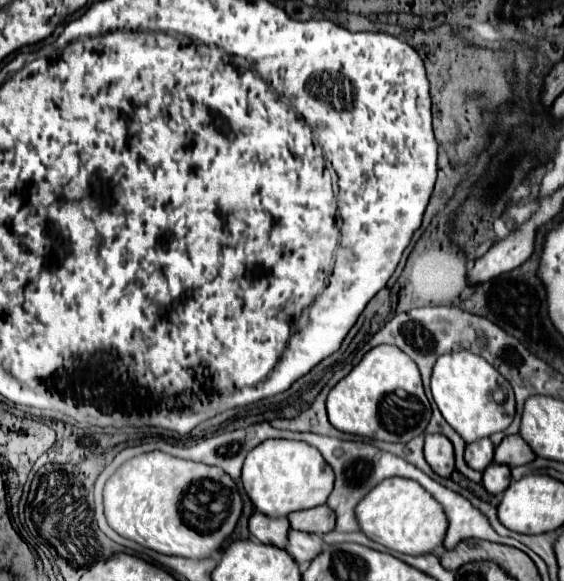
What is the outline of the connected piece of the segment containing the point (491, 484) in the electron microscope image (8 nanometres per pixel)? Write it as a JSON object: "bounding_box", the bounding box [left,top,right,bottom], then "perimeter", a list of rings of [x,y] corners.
{"bounding_box":[482,463,510,495],"perimeter":[[[498,463],[488,465],[486,471],[484,471],[482,485],[490,495],[504,493],[510,485],[510,467],[508,465],[498,465]]]}

